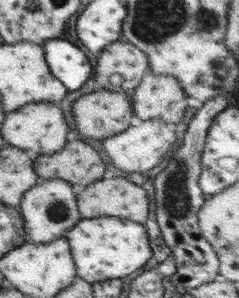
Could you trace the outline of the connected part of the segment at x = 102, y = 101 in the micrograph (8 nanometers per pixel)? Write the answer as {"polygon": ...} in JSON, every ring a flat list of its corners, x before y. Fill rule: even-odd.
{"polygon":[[124,90,86,94,74,102,72,114,78,132,94,140,124,132,135,122,131,92]]}

